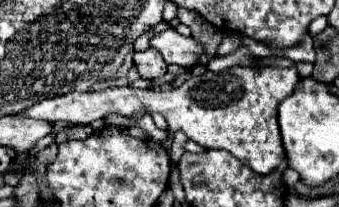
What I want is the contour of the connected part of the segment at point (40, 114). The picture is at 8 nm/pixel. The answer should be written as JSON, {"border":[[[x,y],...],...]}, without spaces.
{"border":[[[230,67],[222,73],[206,71],[202,75],[192,75],[180,87],[172,91],[158,89],[132,89],[132,87],[108,87],[98,93],[68,91],[64,95],[46,97],[38,105],[24,109],[18,117],[30,117],[48,123],[70,123],[70,125],[90,125],[102,121],[110,113],[132,115],[138,111],[162,113],[168,121],[168,129],[182,129],[188,139],[196,141],[204,149],[226,149],[238,161],[264,175],[274,171],[286,157],[276,109],[300,81],[296,69],[284,67]]]}

